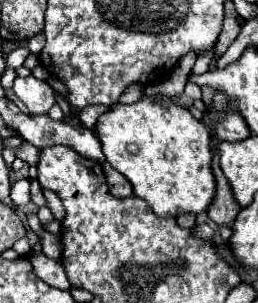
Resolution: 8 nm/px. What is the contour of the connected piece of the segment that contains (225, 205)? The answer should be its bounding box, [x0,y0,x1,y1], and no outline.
[207,155,241,227]

